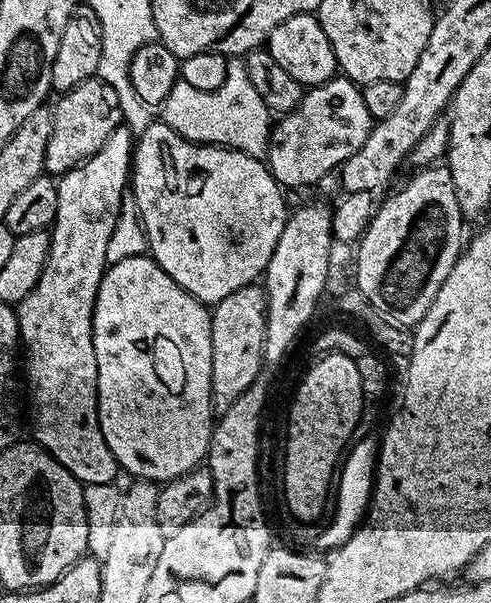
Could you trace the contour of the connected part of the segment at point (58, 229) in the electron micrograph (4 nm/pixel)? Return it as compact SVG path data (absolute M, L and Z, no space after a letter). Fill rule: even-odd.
M108 145L102 147L97 154L86 163L82 163L80 167L74 167L72 171L66 171L64 175L58 176L57 182L57 217L49 228L51 236L51 248L49 249L49 257L45 261L45 269L41 273L41 281L37 281L37 285L33 285L33 289L23 298L17 305L17 314L19 316L19 337L21 340L22 350L27 355L27 383L25 379L25 387L31 390L31 403L35 406L35 435L38 446L44 451L49 451L52 457L58 461L65 469L69 469L69 473L73 473L73 477L80 483L86 485L101 485L102 483L115 483L118 475L121 475L119 462L113 457L113 453L109 449L109 445L105 445L105 437L99 428L99 394L97 393L97 357L93 349L93 313L95 312L95 298L97 297L97 289L101 285L101 277L107 270L108 264L105 261L105 252L109 246L109 237L113 237L113 229L119 220L119 214L122 211L123 194L129 190L129 180L133 172L133 151L129 146L115 147L116 145Z

